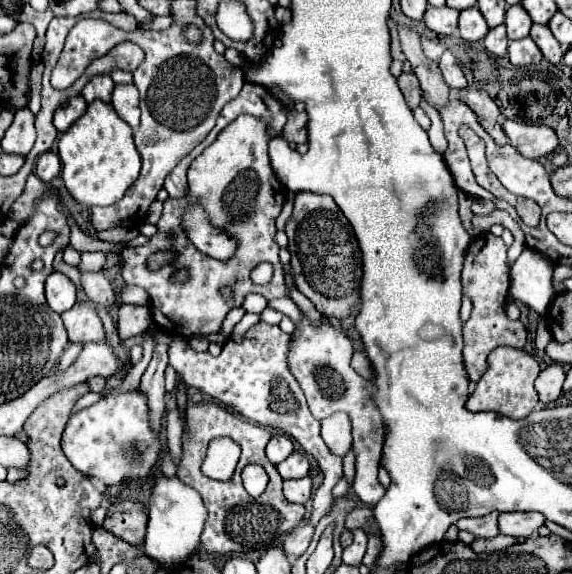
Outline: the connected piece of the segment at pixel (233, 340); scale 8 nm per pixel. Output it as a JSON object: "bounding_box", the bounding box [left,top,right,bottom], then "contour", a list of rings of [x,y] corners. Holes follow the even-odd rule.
{"bounding_box":[169,323,342,527],"contour":[[[258,323],[254,325],[246,335],[232,335],[218,357],[212,357],[210,353],[196,353],[196,351],[185,351],[188,349],[188,340],[185,337],[174,337],[169,351],[172,351],[172,367],[178,367],[177,374],[186,385],[196,387],[198,391],[204,391],[224,407],[236,409],[240,415],[248,417],[252,423],[268,425],[274,429],[280,429],[288,437],[296,439],[306,453],[310,453],[322,473],[324,481],[318,487],[313,499],[313,513],[309,519],[312,527],[317,526],[320,519],[328,514],[332,507],[332,487],[342,477],[342,459],[334,455],[324,439],[320,437],[320,421],[316,421],[306,405],[306,397],[296,381],[296,377],[288,369],[288,349],[290,349],[290,335],[284,333],[278,325]],[[296,407],[296,409],[286,409]]]}

